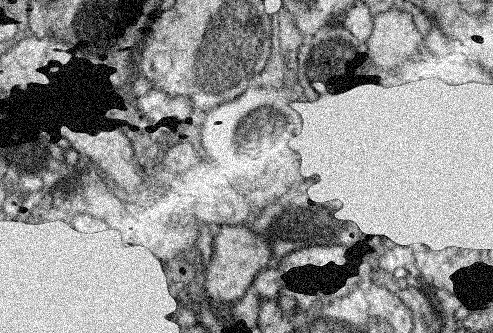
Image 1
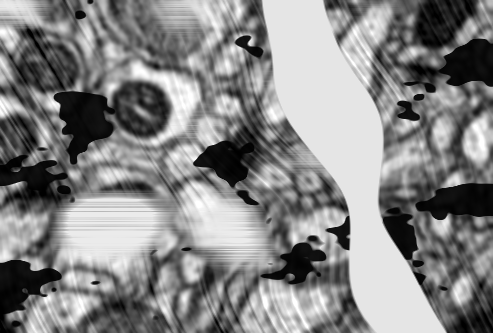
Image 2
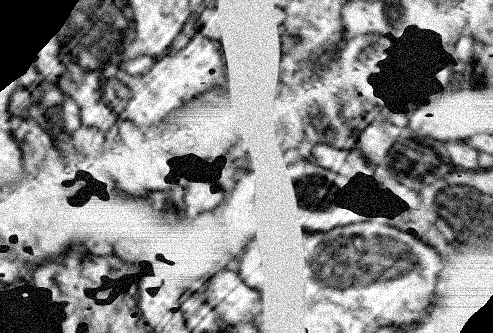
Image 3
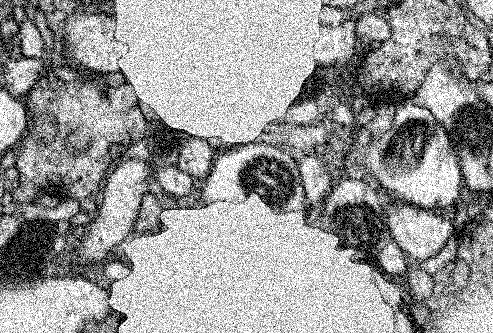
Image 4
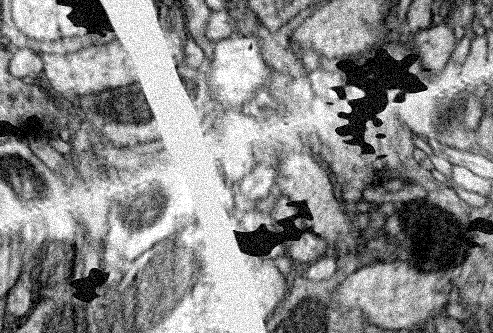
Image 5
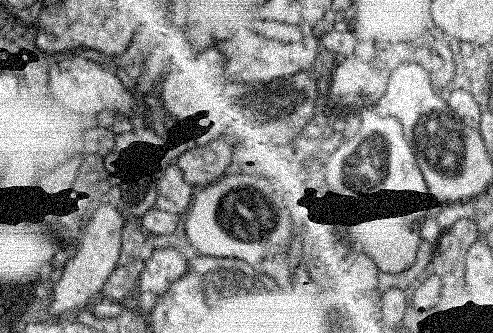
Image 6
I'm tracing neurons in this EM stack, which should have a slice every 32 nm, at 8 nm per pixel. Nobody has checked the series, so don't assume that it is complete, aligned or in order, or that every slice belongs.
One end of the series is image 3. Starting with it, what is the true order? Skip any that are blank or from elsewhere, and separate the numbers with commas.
3, 5, 4, 2, 6, 1

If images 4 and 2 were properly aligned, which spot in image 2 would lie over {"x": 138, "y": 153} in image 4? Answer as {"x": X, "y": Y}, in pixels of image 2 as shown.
{"x": 269, "y": 134}

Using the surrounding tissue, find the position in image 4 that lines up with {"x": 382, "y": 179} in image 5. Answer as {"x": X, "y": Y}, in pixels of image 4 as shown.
{"x": 58, "y": 195}

